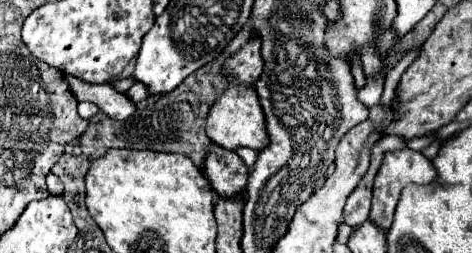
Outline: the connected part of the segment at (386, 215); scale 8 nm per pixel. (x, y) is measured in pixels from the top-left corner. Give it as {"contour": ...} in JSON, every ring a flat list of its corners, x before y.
{"contour":[[395,150,395,152,387,152,383,158,383,164,375,176,375,184,373,184,373,202,371,202,371,214,369,220,379,226,383,232,389,230,391,222,393,222,393,214,395,214,395,206,399,202,399,196,403,192,403,188,407,184,429,184,433,182,437,176,437,170,433,166,433,162,429,158,425,158,421,152,417,150]]}

